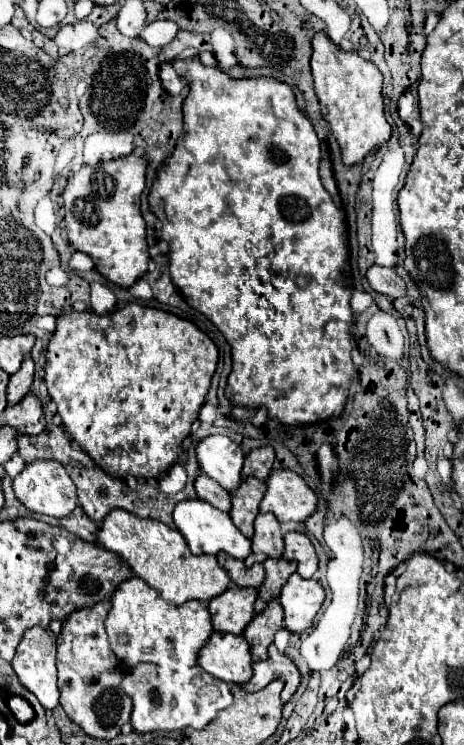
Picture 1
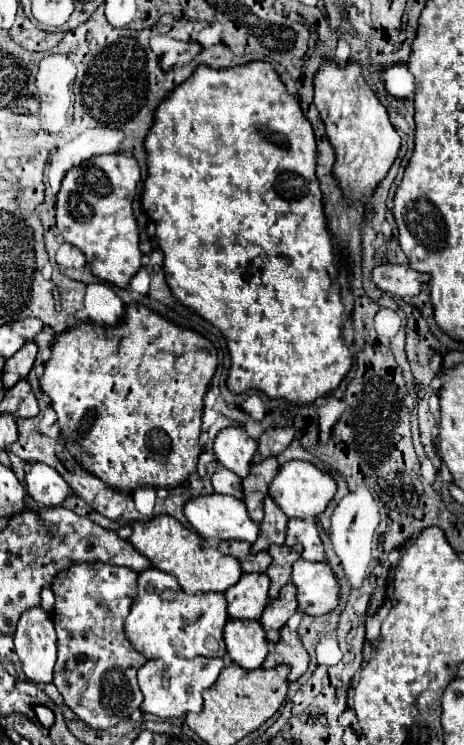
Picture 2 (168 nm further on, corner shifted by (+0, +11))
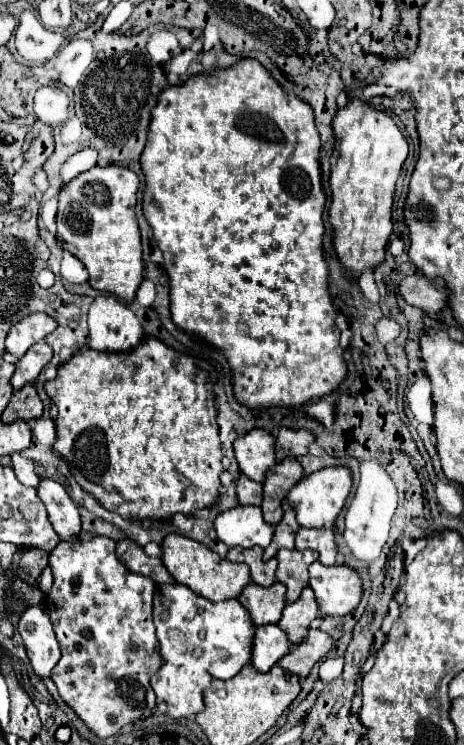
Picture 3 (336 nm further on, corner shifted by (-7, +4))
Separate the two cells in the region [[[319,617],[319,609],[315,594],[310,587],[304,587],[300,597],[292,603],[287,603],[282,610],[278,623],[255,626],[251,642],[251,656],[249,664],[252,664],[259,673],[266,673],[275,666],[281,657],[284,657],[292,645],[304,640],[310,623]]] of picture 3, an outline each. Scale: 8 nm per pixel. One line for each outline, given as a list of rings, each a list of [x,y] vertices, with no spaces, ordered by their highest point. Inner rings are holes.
[[[304,587],[296,601],[285,605],[282,615],[275,625],[284,631],[289,643],[295,645],[304,640],[310,623],[318,617],[319,609],[315,594],[310,587]]]
[[[278,625],[255,626],[249,664],[252,664],[259,673],[266,673],[278,663],[281,657],[288,653],[291,646],[288,637],[284,631],[278,628]]]

